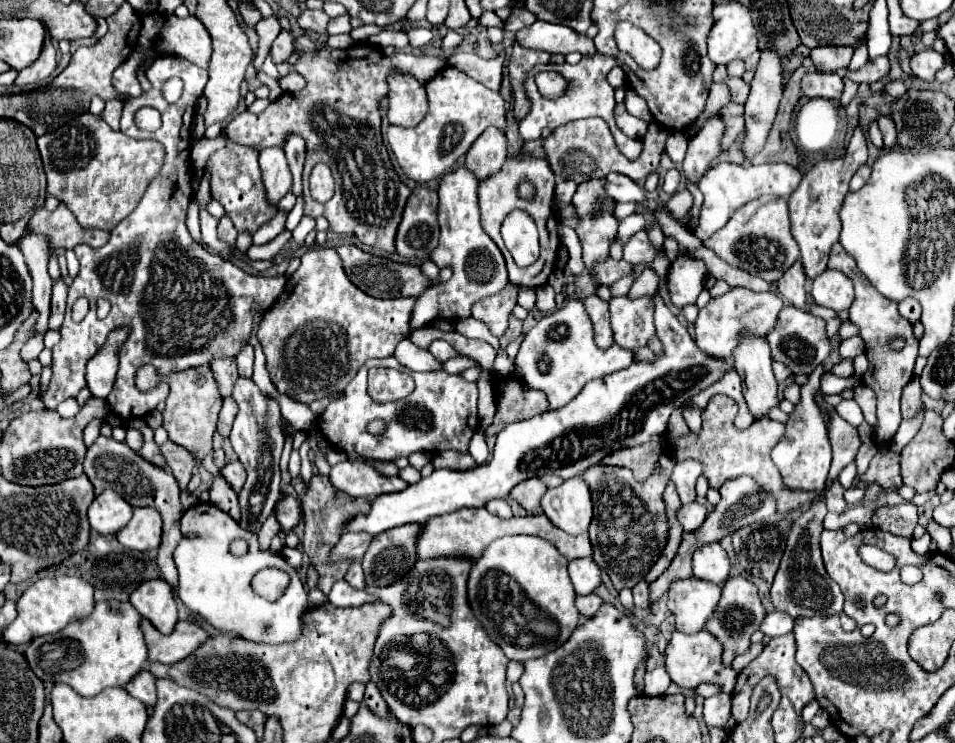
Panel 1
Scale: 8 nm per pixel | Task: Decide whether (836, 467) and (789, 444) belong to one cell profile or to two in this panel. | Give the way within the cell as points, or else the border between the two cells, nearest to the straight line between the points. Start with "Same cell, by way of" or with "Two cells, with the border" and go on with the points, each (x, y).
Two cells, with the border (825, 419), (829, 442), (832, 446), (832, 462), (830, 465), (828, 478), (825, 484), (825, 489)

